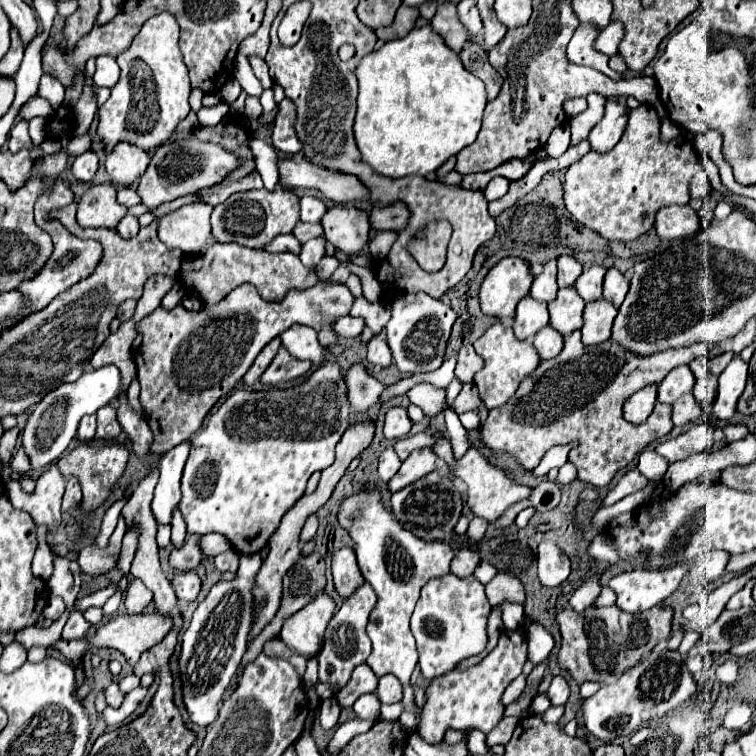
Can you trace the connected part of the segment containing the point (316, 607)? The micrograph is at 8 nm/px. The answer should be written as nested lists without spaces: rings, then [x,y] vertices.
[[[321,593],[311,603],[307,603],[307,607],[297,611],[283,623],[279,637],[289,649],[297,651],[305,659],[315,657],[321,649],[323,633],[333,613],[335,613],[333,599]]]

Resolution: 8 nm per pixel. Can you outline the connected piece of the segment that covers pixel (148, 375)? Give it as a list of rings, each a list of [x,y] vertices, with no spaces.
[[[319,281],[311,289],[305,291],[289,291],[283,301],[279,303],[265,303],[253,285],[243,283],[241,287],[235,287],[221,303],[217,305],[205,305],[203,311],[187,311],[185,307],[177,305],[171,311],[155,309],[151,315],[147,315],[139,325],[137,331],[141,335],[141,343],[133,347],[133,359],[137,365],[137,377],[141,381],[141,403],[147,409],[147,423],[155,435],[153,451],[167,453],[175,445],[187,441],[201,425],[205,415],[211,411],[211,407],[227,395],[239,379],[249,371],[255,357],[261,353],[261,349],[277,335],[281,335],[285,329],[289,329],[295,323],[309,325],[319,333],[319,341],[325,347],[337,345],[339,335],[333,331],[333,323],[345,315],[349,315],[351,305],[355,297],[351,295],[349,287],[345,283],[331,283],[331,281]]]

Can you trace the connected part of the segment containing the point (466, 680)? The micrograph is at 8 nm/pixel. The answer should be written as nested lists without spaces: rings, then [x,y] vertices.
[[[505,629],[499,637],[497,647],[477,665],[465,671],[451,671],[449,675],[435,677],[429,685],[427,703],[423,707],[421,725],[417,731],[427,743],[443,741],[445,731],[451,729],[479,729],[489,733],[503,719],[505,705],[501,703],[501,695],[507,685],[523,673],[523,665],[529,661],[527,657],[527,637],[523,629]]]

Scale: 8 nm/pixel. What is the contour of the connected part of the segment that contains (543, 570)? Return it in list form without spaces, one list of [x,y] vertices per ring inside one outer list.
[[[541,541],[537,549],[539,581],[543,585],[561,585],[569,577],[569,557],[551,541]]]

